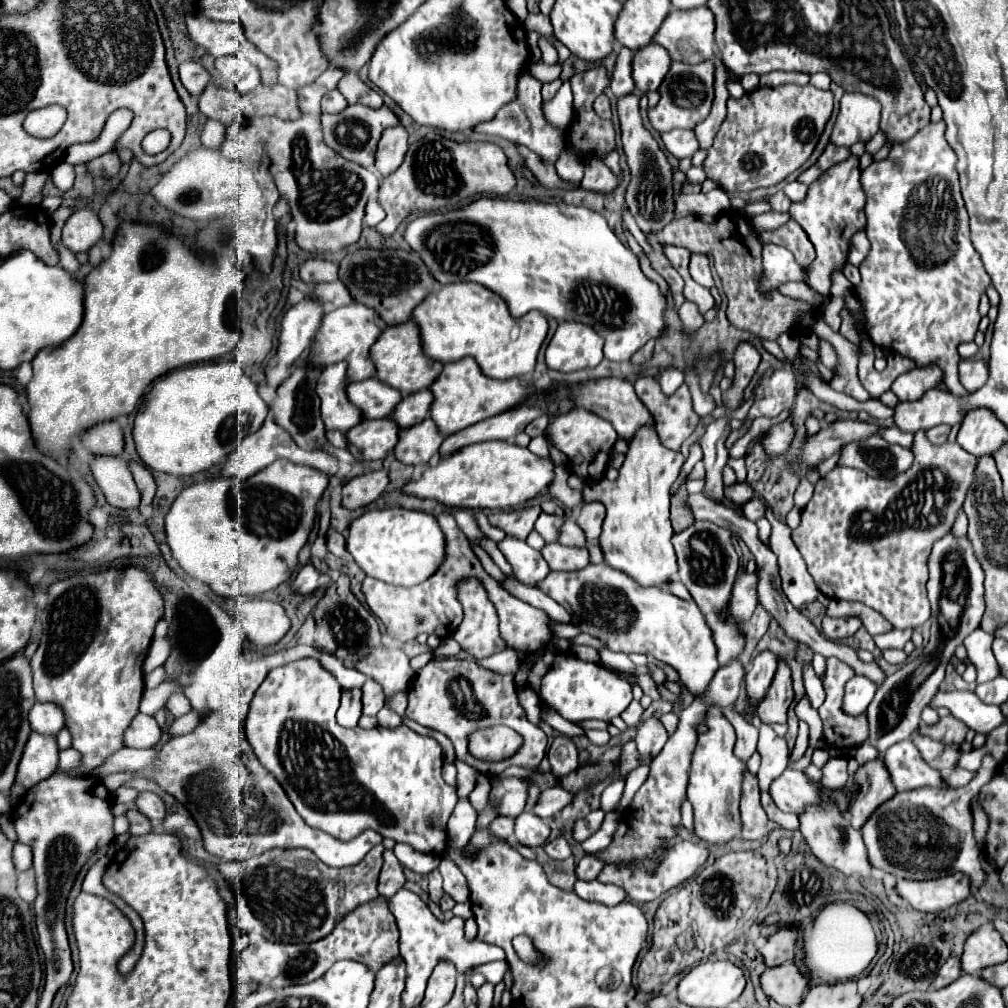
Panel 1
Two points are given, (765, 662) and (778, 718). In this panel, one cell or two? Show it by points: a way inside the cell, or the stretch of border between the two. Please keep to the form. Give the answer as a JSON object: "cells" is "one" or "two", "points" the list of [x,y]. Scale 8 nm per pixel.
{"cells":"two","points":[[757,711],[760,702],[762,702],[762,700],[767,696],[768,690],[771,688],[772,680],[774,680],[776,670],[778,669],[778,659]]}

